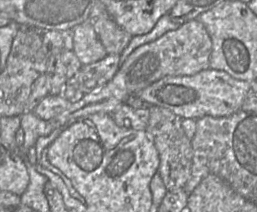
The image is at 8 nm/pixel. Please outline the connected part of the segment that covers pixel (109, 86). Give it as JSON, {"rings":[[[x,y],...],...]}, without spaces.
{"rings":[[[197,18],[184,22],[179,28],[136,48],[120,65],[114,77],[103,87],[79,97],[54,119],[60,126],[68,121],[95,113],[112,114],[131,96],[165,76],[190,76],[210,68],[212,40],[205,26]]]}

